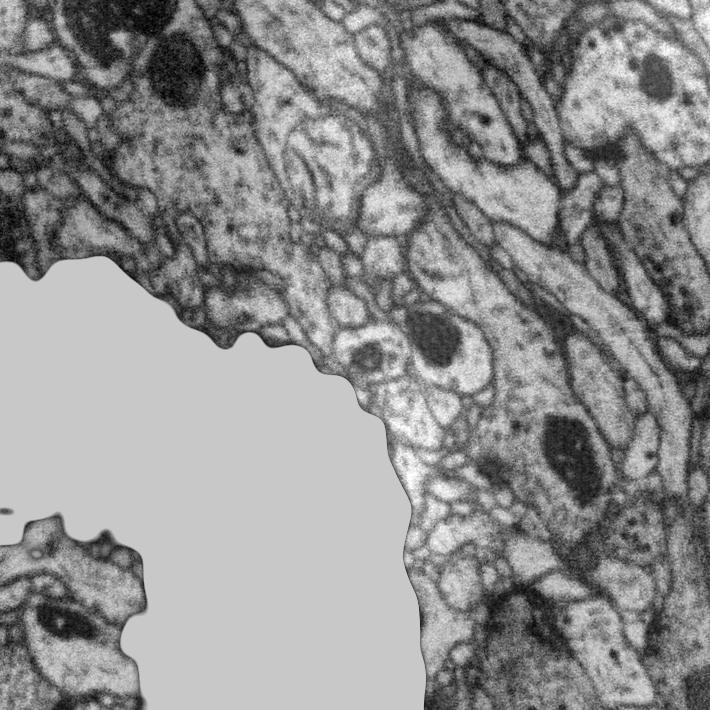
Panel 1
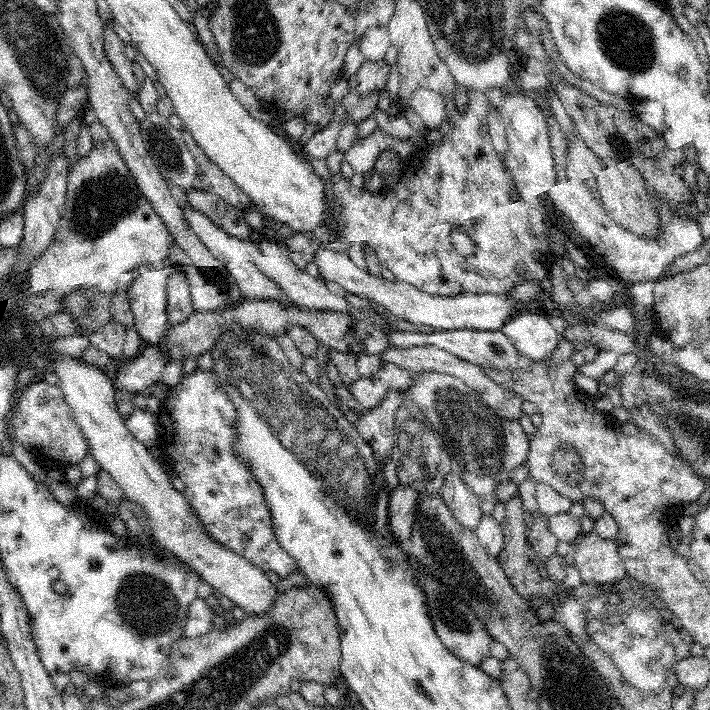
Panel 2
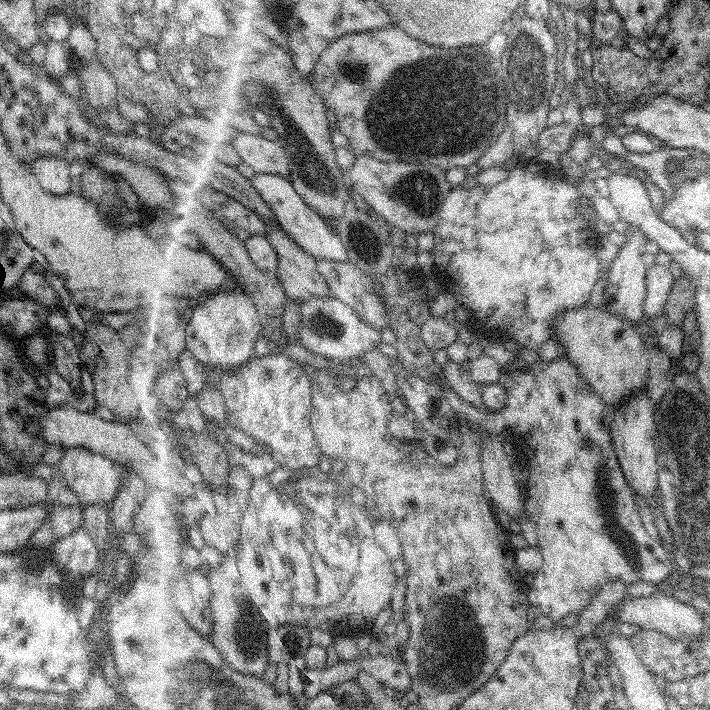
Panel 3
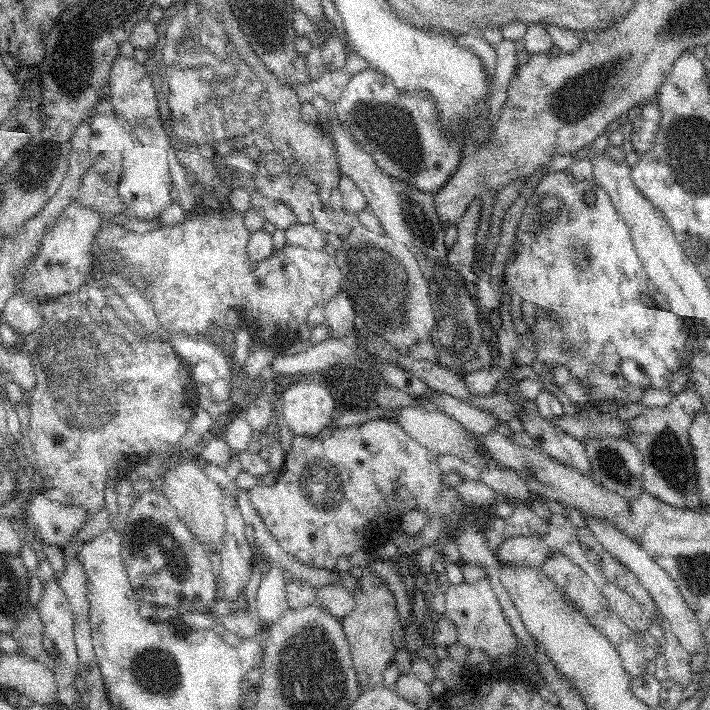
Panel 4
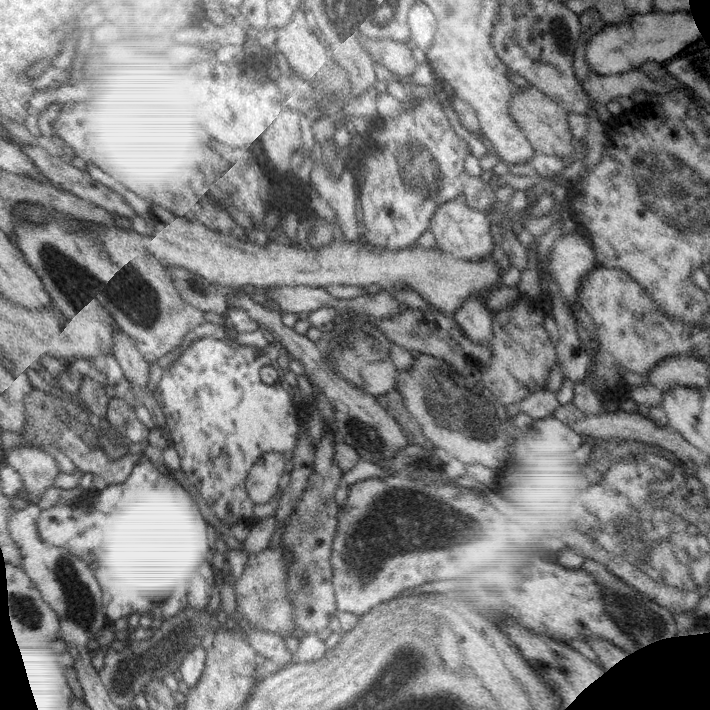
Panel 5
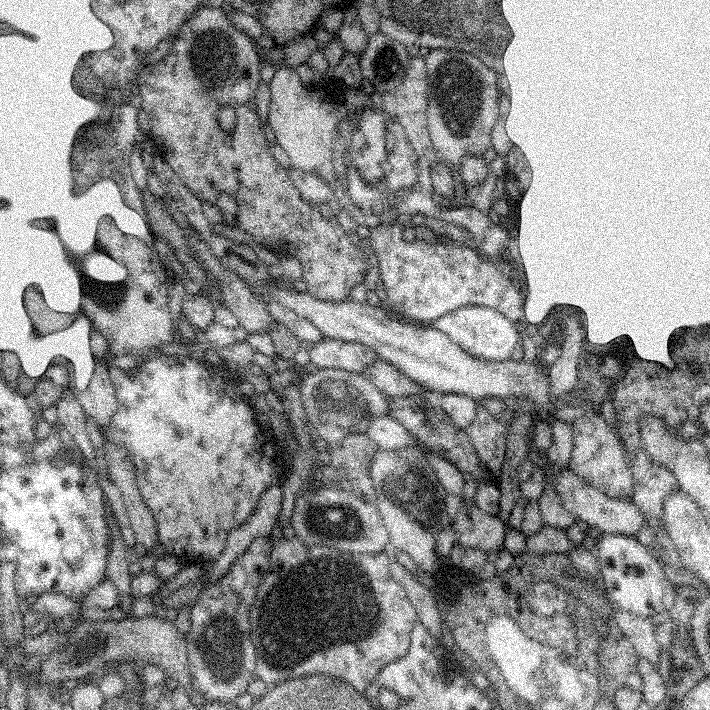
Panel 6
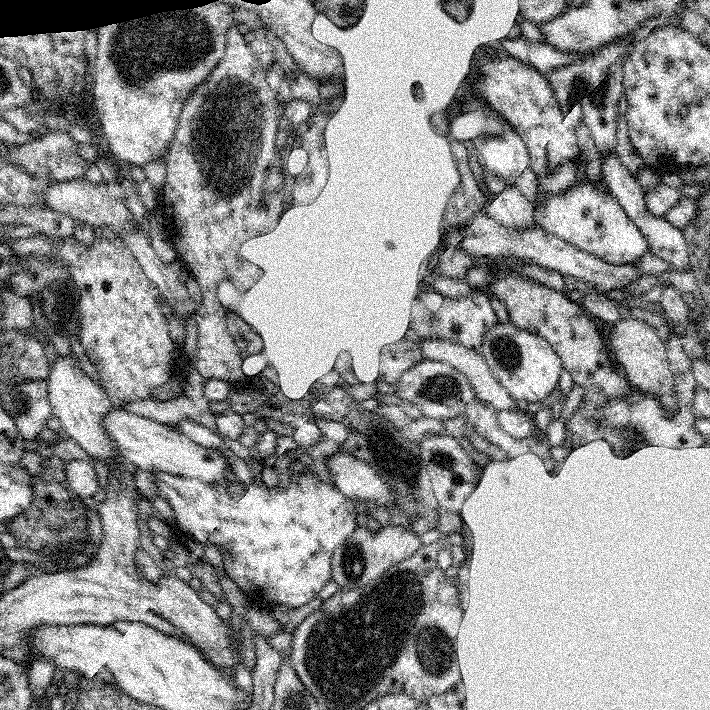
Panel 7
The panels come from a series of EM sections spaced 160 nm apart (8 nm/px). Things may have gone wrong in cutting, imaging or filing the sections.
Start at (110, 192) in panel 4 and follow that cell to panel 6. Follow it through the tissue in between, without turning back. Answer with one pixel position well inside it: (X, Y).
(591, 508)

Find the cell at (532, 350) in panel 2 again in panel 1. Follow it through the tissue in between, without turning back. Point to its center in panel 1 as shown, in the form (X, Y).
(449, 352)

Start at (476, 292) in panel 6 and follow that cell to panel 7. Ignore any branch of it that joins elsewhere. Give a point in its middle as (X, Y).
(463, 321)

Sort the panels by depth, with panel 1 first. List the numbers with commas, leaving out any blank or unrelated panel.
1, 7, 3, 6, 5, 4, 2

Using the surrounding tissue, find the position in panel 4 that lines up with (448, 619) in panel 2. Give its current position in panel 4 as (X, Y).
(382, 116)

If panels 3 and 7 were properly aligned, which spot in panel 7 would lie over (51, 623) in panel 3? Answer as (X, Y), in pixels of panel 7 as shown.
(648, 110)

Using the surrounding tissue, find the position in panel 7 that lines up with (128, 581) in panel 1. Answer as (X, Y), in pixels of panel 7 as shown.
(238, 624)

